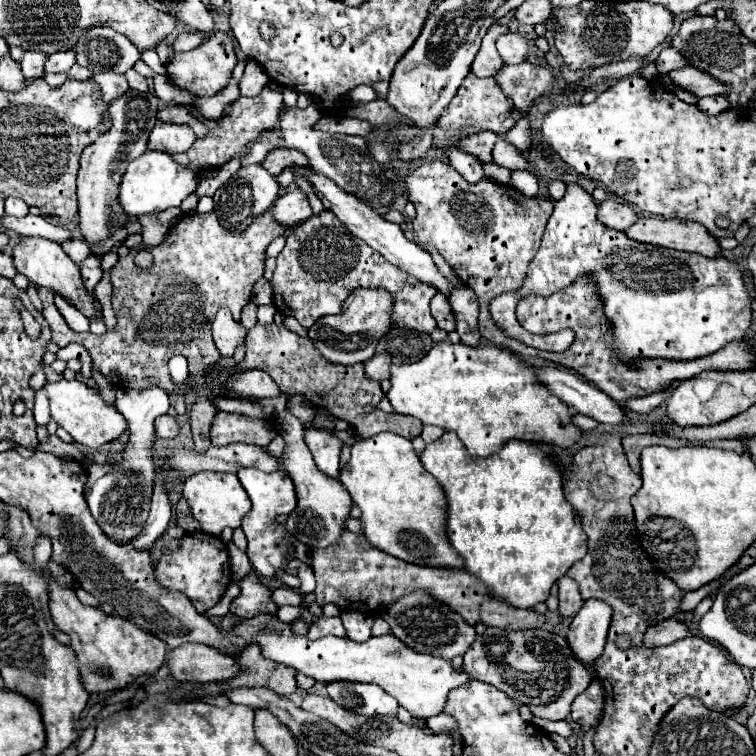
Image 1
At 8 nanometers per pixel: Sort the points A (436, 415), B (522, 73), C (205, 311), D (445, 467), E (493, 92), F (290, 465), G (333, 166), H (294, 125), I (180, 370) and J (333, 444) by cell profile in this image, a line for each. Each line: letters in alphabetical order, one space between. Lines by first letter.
A
B
C
D
E
F
G H
I
J

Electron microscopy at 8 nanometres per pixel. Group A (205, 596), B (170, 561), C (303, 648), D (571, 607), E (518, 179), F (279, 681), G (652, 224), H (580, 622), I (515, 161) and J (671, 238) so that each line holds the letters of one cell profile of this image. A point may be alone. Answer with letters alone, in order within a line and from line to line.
A B
C
D
E
F
G J
H
I

